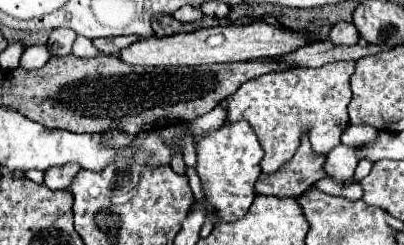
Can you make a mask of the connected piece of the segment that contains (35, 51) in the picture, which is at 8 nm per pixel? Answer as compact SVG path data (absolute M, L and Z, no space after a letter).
M31 46L31 48L25 48L19 60L19 68L35 70L35 68L41 68L49 58L51 58L51 52L47 50L47 46Z

